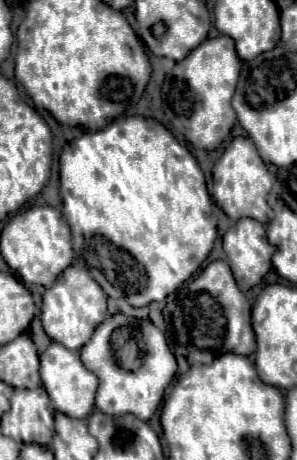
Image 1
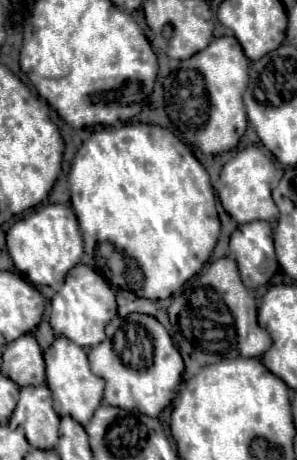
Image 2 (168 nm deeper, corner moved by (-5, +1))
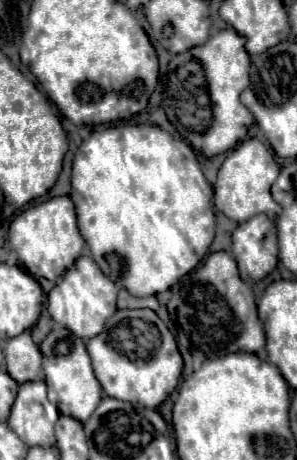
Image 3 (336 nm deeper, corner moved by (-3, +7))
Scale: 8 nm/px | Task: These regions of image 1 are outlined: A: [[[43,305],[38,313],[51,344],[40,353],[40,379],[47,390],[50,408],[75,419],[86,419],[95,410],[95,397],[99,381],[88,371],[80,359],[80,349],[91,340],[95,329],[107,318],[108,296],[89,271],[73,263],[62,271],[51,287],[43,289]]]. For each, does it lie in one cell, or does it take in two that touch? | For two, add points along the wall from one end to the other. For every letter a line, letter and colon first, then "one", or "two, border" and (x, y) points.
A: two, border (52, 341), (54, 340), (68, 348), (79, 350)

